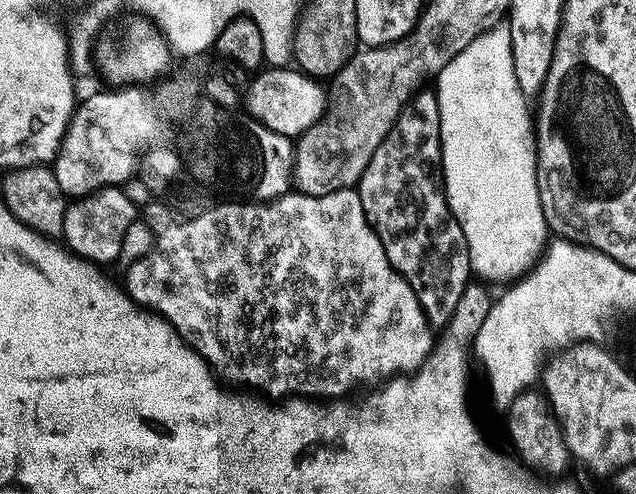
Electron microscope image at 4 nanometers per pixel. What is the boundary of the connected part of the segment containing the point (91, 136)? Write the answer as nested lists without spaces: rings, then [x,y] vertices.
[[[136,87],[105,88],[102,94],[91,95],[82,106],[80,103],[74,109],[69,127],[65,129],[59,152],[51,162],[59,188],[70,199],[84,198],[85,195],[105,187],[120,187],[132,176],[133,153],[137,150],[137,137],[140,136],[141,130],[148,128],[148,118],[151,118],[146,99],[144,97],[141,99],[141,92]]]

